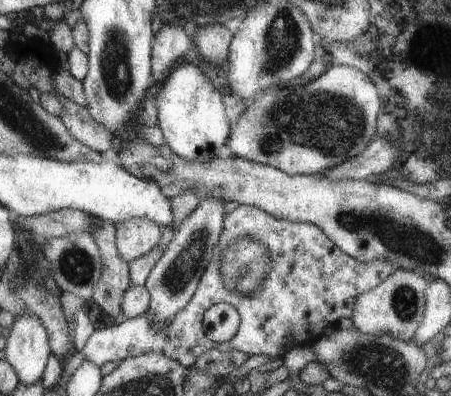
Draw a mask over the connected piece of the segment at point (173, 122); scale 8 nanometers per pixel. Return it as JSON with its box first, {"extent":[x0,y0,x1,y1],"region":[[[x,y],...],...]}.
{"extent":[154,63,230,162],"region":[[[181,63],[177,69],[173,68],[154,95],[157,98],[158,126],[167,145],[186,160],[204,162],[214,159],[230,135],[221,93],[213,87],[207,75],[193,63]]]}

